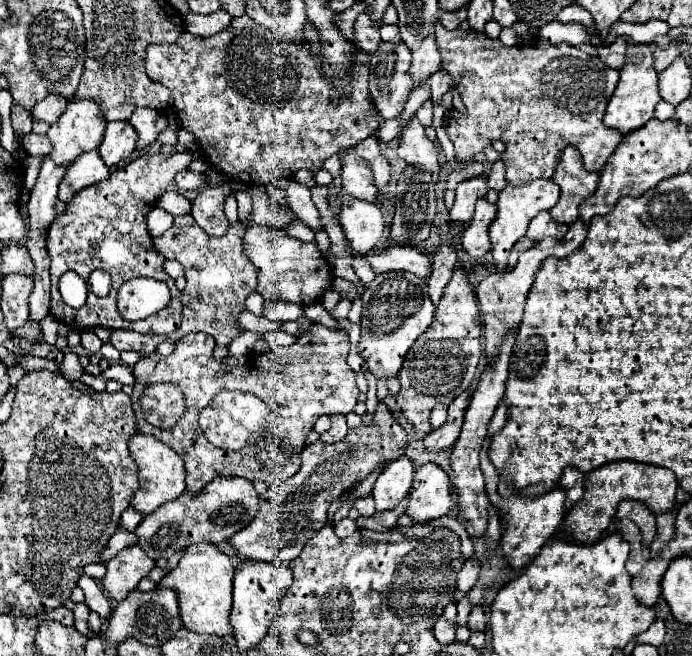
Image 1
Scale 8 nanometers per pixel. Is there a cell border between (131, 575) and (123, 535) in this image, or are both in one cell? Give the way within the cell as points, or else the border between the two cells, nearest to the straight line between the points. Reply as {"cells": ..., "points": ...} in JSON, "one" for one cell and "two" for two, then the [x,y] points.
{"cells":"two","points":[[106,565],[113,558],[115,558],[115,556],[121,550],[123,550],[123,548],[134,546],[136,543]]}

